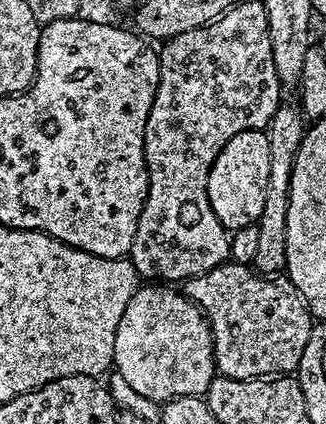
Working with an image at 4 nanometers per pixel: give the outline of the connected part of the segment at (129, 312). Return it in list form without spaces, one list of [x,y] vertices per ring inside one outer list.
[[[141,285],[136,293],[131,297],[131,301],[123,309],[123,317],[117,326],[117,336],[115,337],[115,349],[113,350],[113,361],[115,369],[127,377],[127,385],[131,389],[136,389],[138,393],[143,393],[143,397],[151,397],[156,401],[168,401],[176,396],[204,396],[209,390],[209,382],[215,378],[215,364],[213,361],[213,334],[209,332],[209,321],[205,318],[200,306],[192,303],[180,290],[172,291],[169,285]]]

